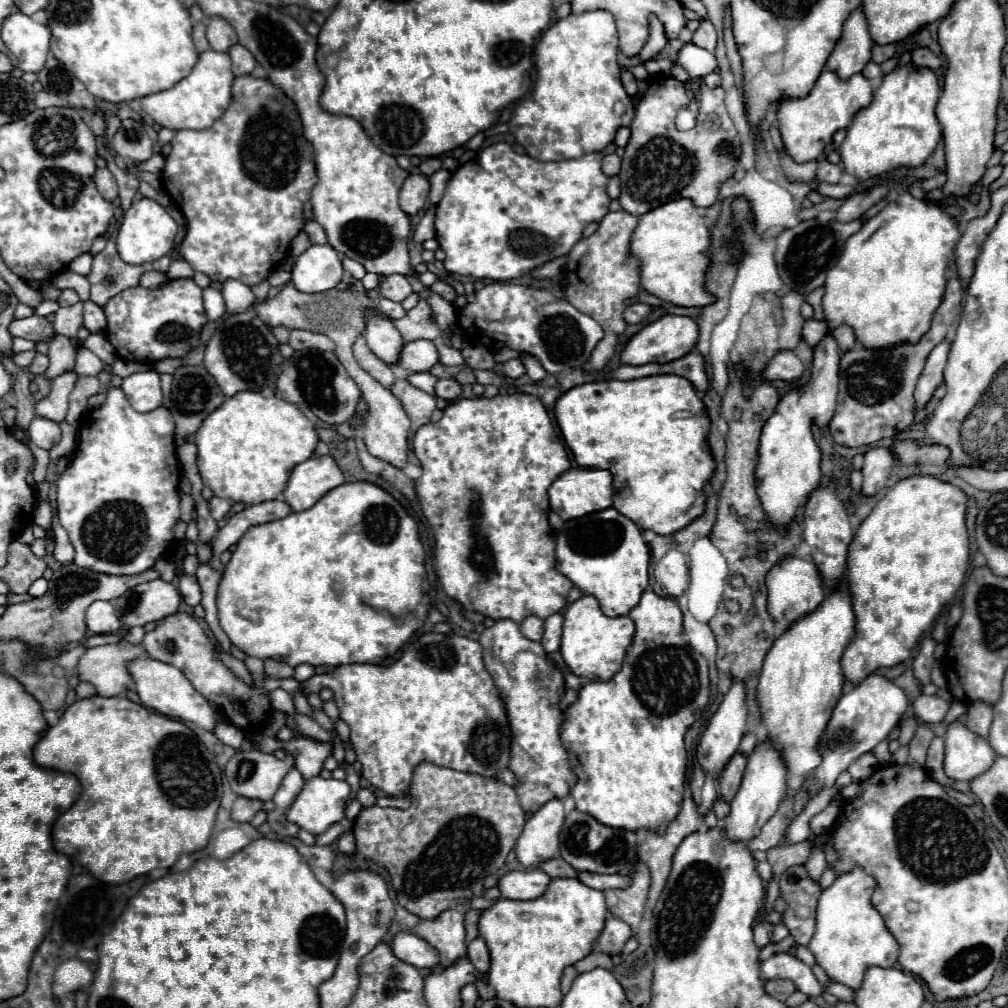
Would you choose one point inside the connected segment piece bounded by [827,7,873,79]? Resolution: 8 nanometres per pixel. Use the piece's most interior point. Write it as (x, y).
(853, 50)

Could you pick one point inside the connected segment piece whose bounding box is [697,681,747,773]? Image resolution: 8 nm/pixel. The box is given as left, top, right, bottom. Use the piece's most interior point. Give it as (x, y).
(721, 739)

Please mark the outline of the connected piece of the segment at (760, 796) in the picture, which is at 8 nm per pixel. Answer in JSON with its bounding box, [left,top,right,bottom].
[725,739,787,841]

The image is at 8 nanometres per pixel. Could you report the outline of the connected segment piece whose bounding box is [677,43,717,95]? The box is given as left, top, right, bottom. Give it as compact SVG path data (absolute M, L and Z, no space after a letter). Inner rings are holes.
M687 43L681 51L679 51L679 57L677 57L677 63L687 69L687 73L691 75L691 81L685 83L687 85L687 91L691 91L691 95L697 95L699 93L699 87L697 87L697 79L699 77L705 77L709 73L713 73L717 69L717 59L713 53L693 45L693 43Z

